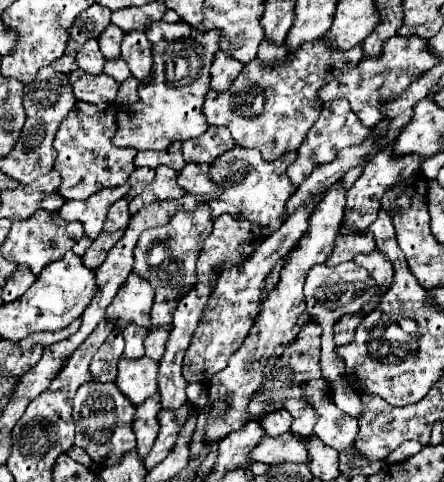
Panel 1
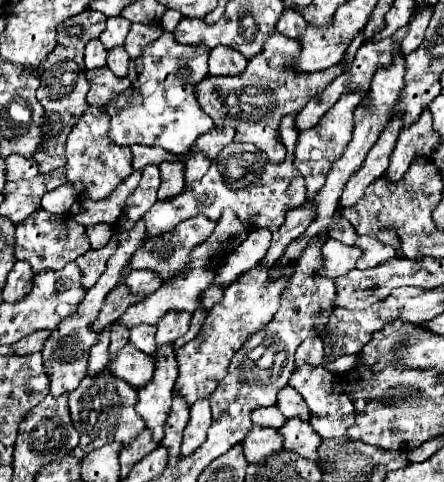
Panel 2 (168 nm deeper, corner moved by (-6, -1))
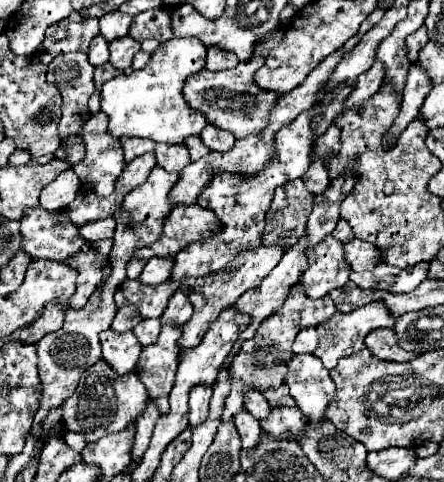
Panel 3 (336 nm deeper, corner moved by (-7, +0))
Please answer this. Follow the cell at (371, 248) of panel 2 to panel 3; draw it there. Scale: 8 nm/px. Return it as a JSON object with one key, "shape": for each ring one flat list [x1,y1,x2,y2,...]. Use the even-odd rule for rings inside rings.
{"shape":[[357,237,345,243,345,257,353,271,369,271,381,263,379,251,371,243]]}

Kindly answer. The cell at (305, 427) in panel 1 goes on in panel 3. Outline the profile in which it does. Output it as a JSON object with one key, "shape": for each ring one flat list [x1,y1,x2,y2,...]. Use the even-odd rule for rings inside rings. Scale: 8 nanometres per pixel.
{"shape":[[281,385,277,389,267,389,267,393,263,393,269,401,271,407,295,407,295,399,289,397,289,389,287,385]]}

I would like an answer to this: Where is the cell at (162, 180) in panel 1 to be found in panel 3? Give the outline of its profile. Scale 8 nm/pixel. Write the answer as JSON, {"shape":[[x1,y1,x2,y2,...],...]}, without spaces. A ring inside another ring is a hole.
{"shape":[[157,143,155,157,157,157,157,165,163,167,165,171,171,171,171,173,181,173,183,167,187,167,191,163,185,145]]}

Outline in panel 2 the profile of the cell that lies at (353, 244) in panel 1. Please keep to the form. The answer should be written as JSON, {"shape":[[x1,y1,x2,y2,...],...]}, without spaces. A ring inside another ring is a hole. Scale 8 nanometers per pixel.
{"shape":[[332,238,326,240,322,246,322,256,324,256,324,268,318,274,324,274,328,278,338,278,344,276,348,270,352,270,362,256,362,248,358,246,346,246,342,242,336,242]]}

